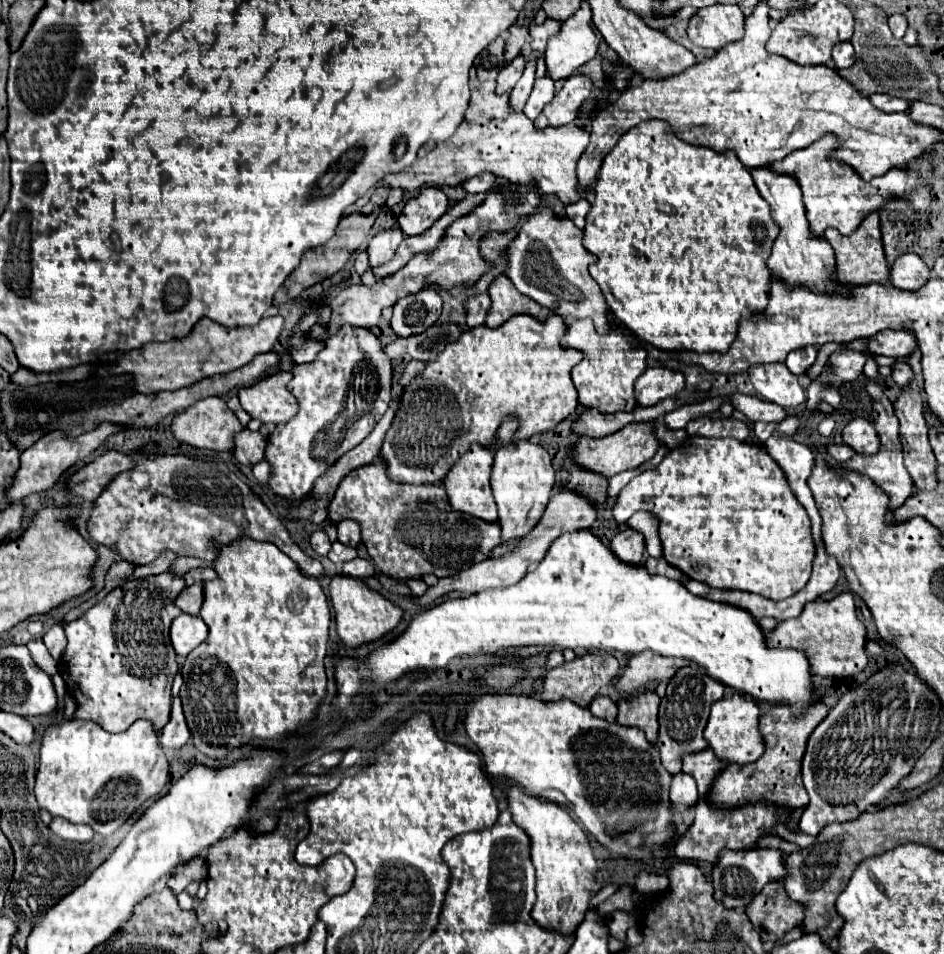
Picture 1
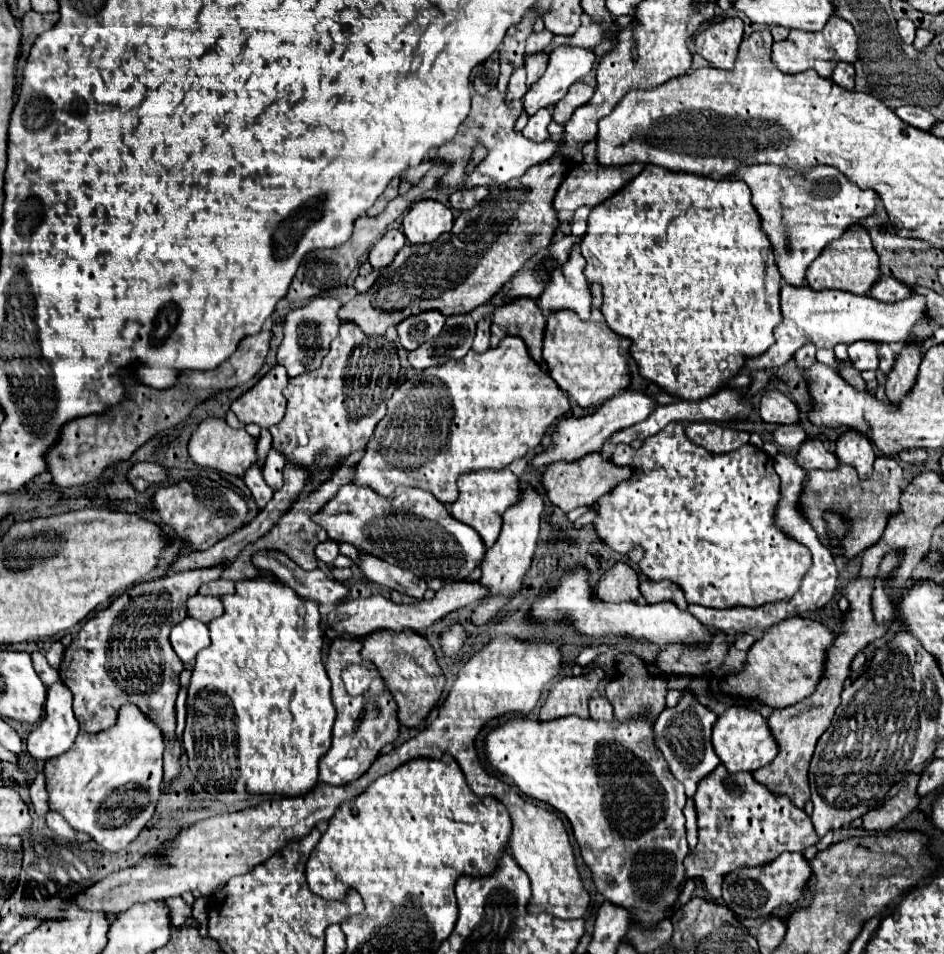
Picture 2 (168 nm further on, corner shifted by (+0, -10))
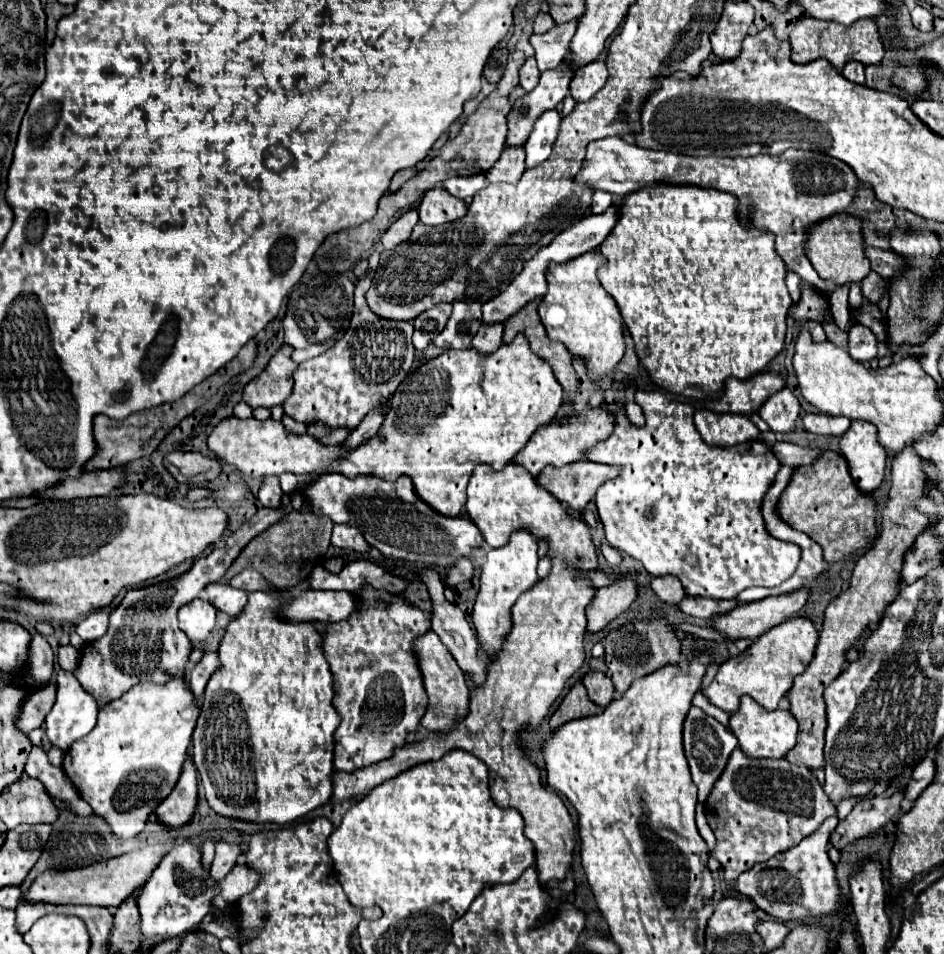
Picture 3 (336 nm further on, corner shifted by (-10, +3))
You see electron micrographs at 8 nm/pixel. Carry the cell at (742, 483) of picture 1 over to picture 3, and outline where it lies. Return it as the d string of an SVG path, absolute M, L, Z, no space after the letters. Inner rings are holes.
M638 391L636 403L642 407L646 423L642 427L634 425L626 417L622 401L608 403L608 411L614 415L614 431L598 445L586 449L586 459L604 465L622 467L620 475L602 483L596 491L596 507L600 521L606 531L606 539L618 551L638 559L646 571L654 577L672 575L680 579L686 595L710 597L710 599L734 599L740 591L748 587L776 587L784 583L800 563L800 547L778 541L768 535L760 505L764 491L770 489L772 477L780 463L772 449L762 441L750 441L736 447L710 447L702 441L698 429L694 427L694 409L690 403L672 401L660 391ZM620 435L646 435L646 445L630 445L622 441ZM692 551L698 555L700 563L692 569L684 561L684 553Z

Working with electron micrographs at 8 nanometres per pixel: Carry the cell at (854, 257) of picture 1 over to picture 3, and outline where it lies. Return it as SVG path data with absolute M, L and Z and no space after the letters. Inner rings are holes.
M844 212L837 213L830 219L822 219L820 223L816 223L808 229L808 239L804 241L804 251L806 251L806 257L810 259L812 267L816 269L816 273L822 279L832 281L836 285L852 283L852 281L860 283L870 273L870 261L864 255L864 237L861 229L861 221Z

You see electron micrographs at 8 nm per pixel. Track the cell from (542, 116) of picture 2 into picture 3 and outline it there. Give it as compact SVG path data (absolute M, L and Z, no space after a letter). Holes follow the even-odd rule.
M548 111L540 115L540 121L536 121L534 131L530 139L524 145L526 151L526 169L538 167L542 161L546 161L552 153L552 143L560 129L560 115L558 111Z

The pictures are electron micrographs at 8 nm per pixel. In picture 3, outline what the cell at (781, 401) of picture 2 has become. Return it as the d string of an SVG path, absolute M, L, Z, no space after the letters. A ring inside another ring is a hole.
M782 389L774 393L758 411L758 415L768 423L774 433L792 433L796 429L796 421L800 417L800 403L790 389Z

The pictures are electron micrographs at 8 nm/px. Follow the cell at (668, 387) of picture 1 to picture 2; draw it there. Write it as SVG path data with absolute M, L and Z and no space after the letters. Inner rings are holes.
M626 390L622 394L618 394L618 398L610 398L610 402L604 402L600 408L596 408L590 416L584 416L584 418L566 418L566 420L560 420L554 428L554 438L552 438L552 446L544 452L540 452L536 458L534 458L534 464L536 466L546 466L546 464L552 464L556 460L578 460L590 452L598 452L606 438L610 434L614 434L614 430L622 430L624 426L632 426L632 424L638 424L642 422L644 418L648 418L656 408L656 400L648 394L648 392L642 392L642 390Z

